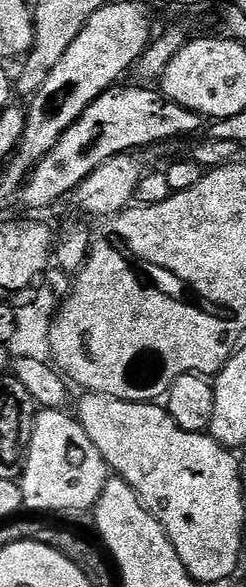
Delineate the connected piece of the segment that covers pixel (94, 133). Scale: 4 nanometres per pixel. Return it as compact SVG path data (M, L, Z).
M116 85L110 90L106 90L69 129L53 144L53 148L41 159L27 176L27 181L21 187L23 202L31 210L43 210L46 206L54 204L58 198L63 198L74 192L75 189L89 177L101 164L105 164L111 158L116 158L119 154L128 152L139 152L142 146L155 146L158 142L171 142L174 138L183 138L186 134L195 134L199 130L199 125L204 125L205 119L202 114L195 114L189 108L181 108L173 100L164 98L158 89L146 90L143 86Z

